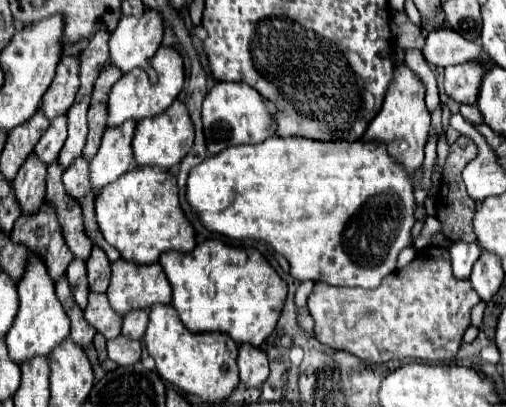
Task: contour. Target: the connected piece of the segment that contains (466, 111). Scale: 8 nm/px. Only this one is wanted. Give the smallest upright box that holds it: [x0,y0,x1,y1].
[460,106,484,124]

